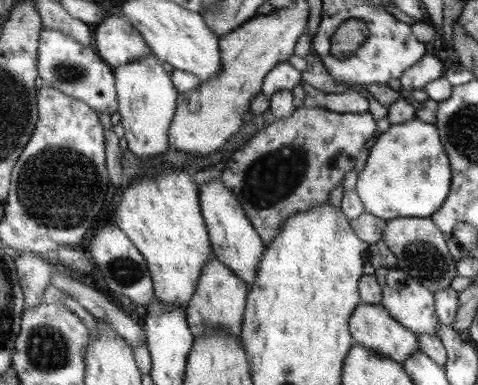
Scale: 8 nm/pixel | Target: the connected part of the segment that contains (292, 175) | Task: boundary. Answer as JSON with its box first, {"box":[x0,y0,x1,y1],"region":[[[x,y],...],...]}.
{"box":[220,103,376,245],"region":[[[310,103],[302,106],[296,104],[290,116],[268,123],[242,147],[234,150],[221,169],[220,179],[239,200],[240,207],[246,212],[264,245],[270,244],[280,233],[280,226],[292,214],[326,203],[328,191],[340,183],[346,171],[353,169],[360,147],[366,143],[366,139],[375,137],[375,131],[376,120],[370,116],[370,112],[336,113]]]}

